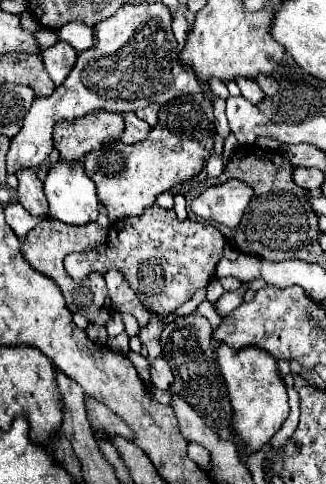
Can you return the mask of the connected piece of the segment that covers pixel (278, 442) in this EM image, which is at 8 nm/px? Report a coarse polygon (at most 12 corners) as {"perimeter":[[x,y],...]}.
{"perimeter":[[287,381],[290,413],[270,445],[280,452],[295,432],[300,417],[300,398]]}

